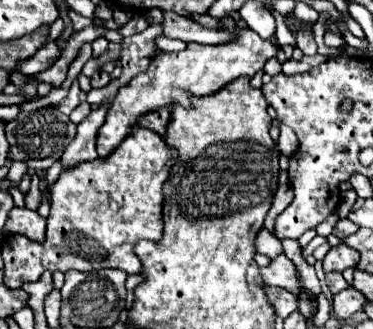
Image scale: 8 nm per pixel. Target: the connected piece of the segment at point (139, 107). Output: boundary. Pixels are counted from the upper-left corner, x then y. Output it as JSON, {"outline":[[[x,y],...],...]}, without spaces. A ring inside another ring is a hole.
{"outline":[[[229,19],[223,21],[223,29],[237,33],[231,43],[225,45],[189,43],[189,47],[181,53],[163,53],[161,57],[157,57],[157,61],[153,61],[153,69],[149,69],[149,73],[141,73],[141,77],[133,77],[129,85],[119,89],[119,93],[115,95],[115,99],[107,109],[105,123],[97,131],[99,159],[109,157],[119,147],[119,143],[131,133],[131,129],[137,125],[137,121],[143,115],[171,105],[191,107],[191,97],[213,95],[237,77],[253,77],[257,71],[263,69],[265,61],[269,57],[275,57],[277,51],[281,49],[275,47],[271,39],[263,41],[255,31],[241,29]]]}

